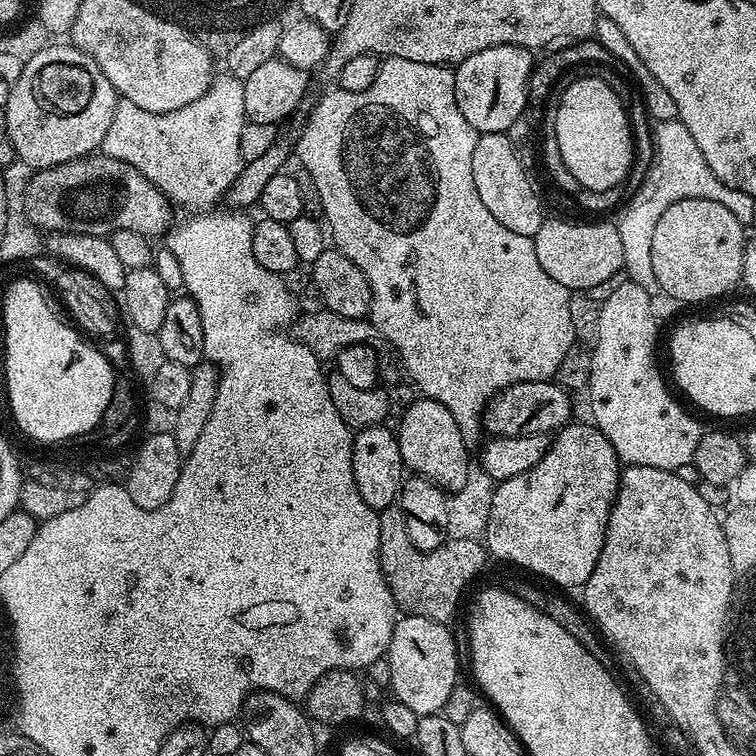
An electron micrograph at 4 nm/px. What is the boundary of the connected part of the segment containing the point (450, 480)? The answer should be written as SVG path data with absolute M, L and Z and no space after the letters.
M419 398L404 412L400 420L400 428L395 429L398 450L404 459L405 469L409 473L434 482L445 493L456 492L465 486L470 475L468 469L468 443L462 434L458 422L454 422L454 414L442 406L442 402Z

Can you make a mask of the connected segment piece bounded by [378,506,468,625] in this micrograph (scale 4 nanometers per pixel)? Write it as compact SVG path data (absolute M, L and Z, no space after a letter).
M392 506L379 513L378 534L380 535L380 565L382 574L394 594L396 607L410 616L430 618L439 624L451 625L464 592L468 572L464 568L448 568L452 564L452 552L448 546L424 552L410 542L406 530L405 515L399 506Z

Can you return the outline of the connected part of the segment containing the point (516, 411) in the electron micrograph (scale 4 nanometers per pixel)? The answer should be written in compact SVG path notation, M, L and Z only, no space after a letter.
M536 380L514 383L497 393L485 409L483 431L493 436L525 436L539 432L555 433L571 421L573 397L556 381Z

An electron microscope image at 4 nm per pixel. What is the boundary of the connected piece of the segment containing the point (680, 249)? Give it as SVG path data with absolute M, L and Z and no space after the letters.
M686 198L682 202L674 202L674 206L668 207L663 212L662 218L658 218L658 227L654 229L654 239L652 239L650 245L650 258L654 265L654 278L656 279L657 289L660 292L673 295L684 306L700 304L703 300L716 300L719 296L734 291L740 284L740 275L742 274L742 250L746 239L746 233L744 232L746 232L745 225L740 224L738 218L734 218L734 214L730 214L730 210L726 210L726 206L721 206L718 202L710 202L706 198Z

